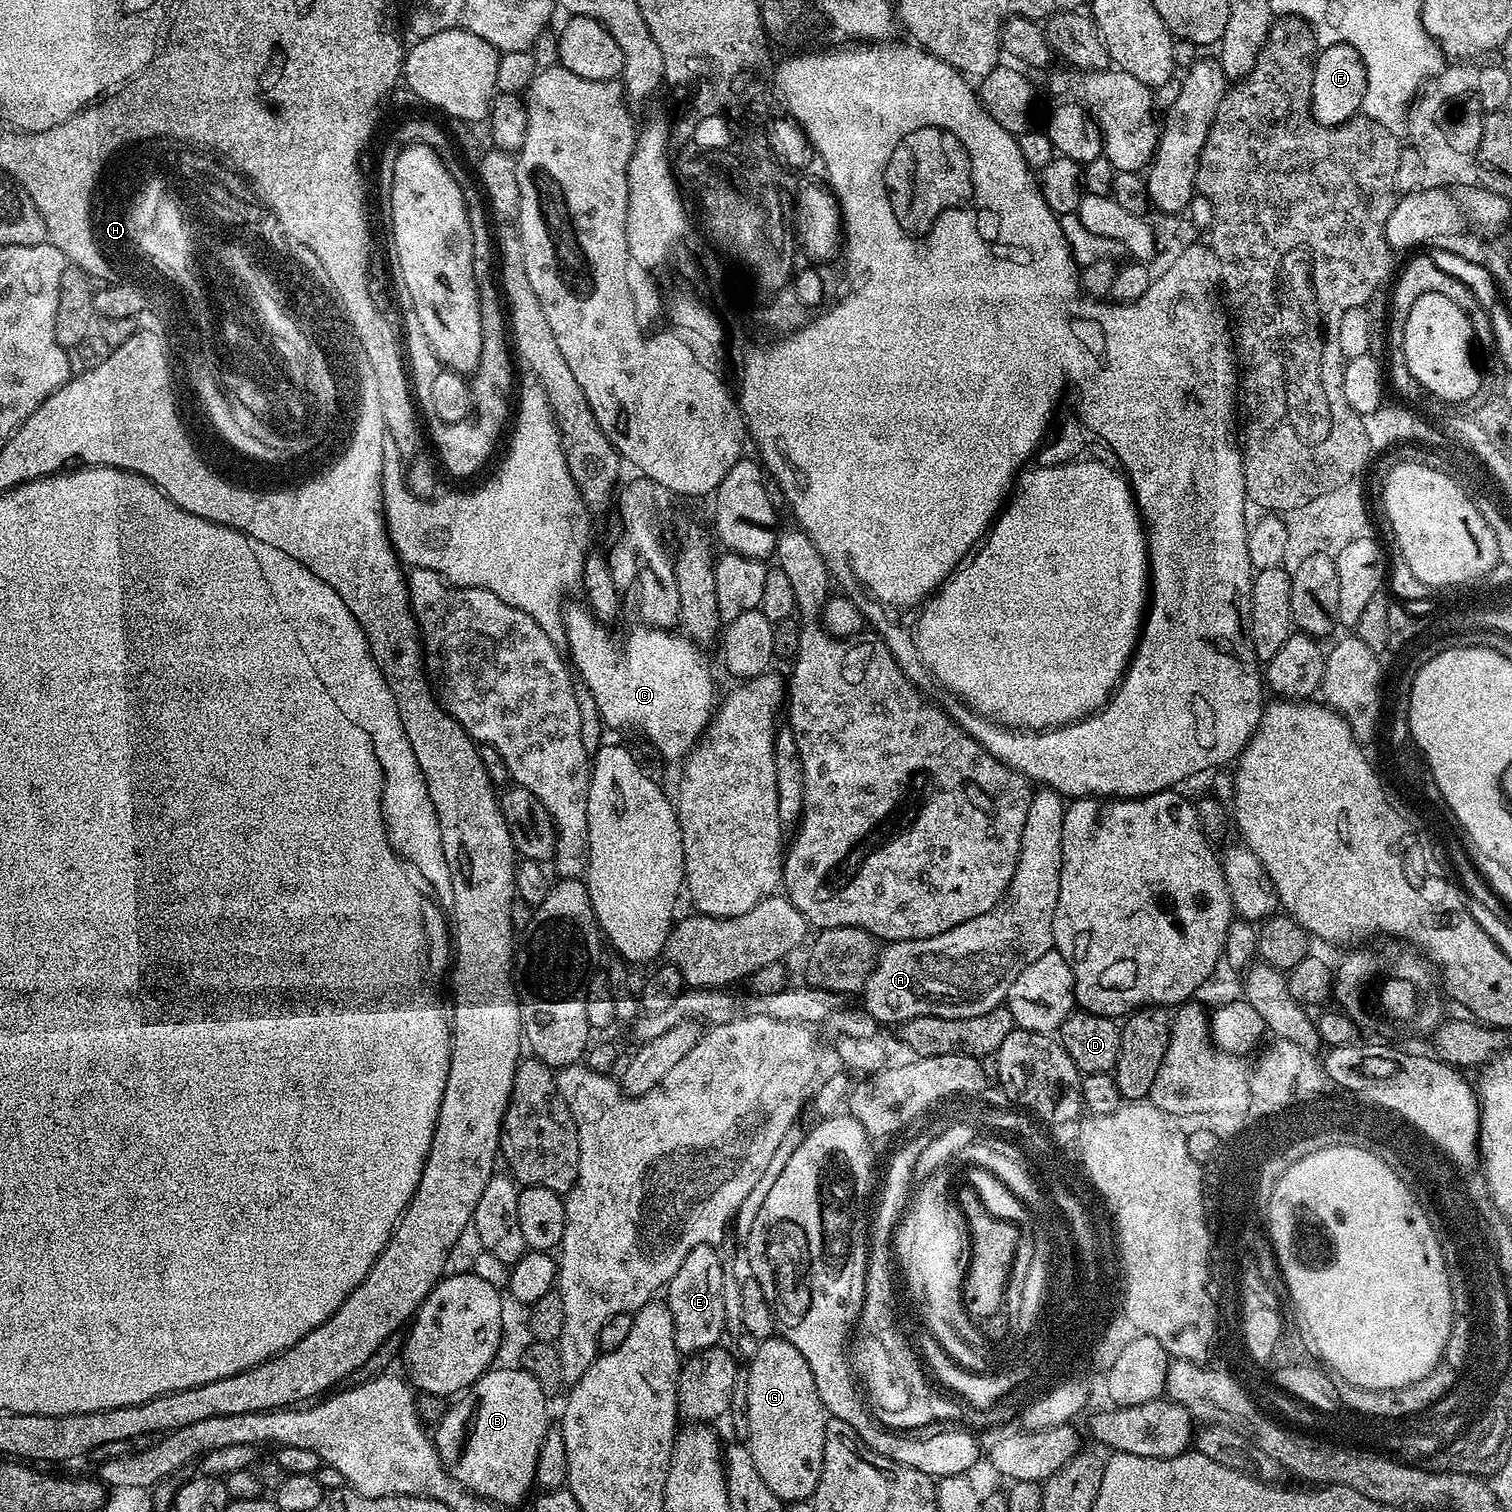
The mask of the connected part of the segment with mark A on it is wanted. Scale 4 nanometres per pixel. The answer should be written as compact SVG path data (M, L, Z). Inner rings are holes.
M1043 786L1037 787L1032 793L1032 801L1026 810L1026 826L1022 826L1022 846L1018 854L1018 862L1014 874L1010 878L1010 886L1004 892L1004 897L1000 899L996 905L990 910L986 910L986 914L978 914L978 918L970 918L966 922L962 922L958 926L954 926L950 930L946 930L937 936L930 938L922 938L921 940L894 940L887 945L888 948L879 953L876 958L876 965L870 974L870 978L864 983L864 991L862 993L862 1007L864 1011L870 1013L876 1019L877 1025L893 1024L899 1026L910 1018L918 1018L919 1016L937 1016L938 1018L974 1018L978 1014L986 1014L992 1012L995 1008L1001 1007L1007 1001L1008 991L1014 982L1014 978L1018 978L1018 974L1022 974L1022 970L1026 970L1026 966L1030 966L1030 962L1038 962L1038 958L1042 958L1042 954L1053 951L1052 943L1052 927L1054 926L1054 910L1058 906L1058 890L1060 889L1060 879L1062 878L1062 822L1064 821L1064 809L1066 807L1065 797L1055 792L1052 788Z

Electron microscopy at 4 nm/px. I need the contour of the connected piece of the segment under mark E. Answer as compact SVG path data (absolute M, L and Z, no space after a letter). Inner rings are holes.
M699 1244L686 1254L686 1262L678 1266L678 1274L668 1283L666 1303L674 1318L674 1342L681 1354L715 1348L726 1332L726 1306L724 1305L725 1261L720 1261L717 1249L710 1244Z

